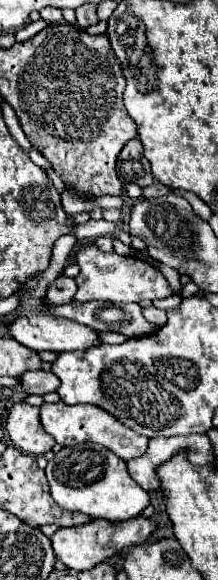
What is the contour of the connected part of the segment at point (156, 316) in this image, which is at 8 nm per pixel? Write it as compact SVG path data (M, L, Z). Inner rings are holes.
M153 305L147 307L147 309L143 309L143 317L145 317L149 323L157 325L157 327L163 327L165 321L167 321L165 311L163 311L163 309L157 309L157 307L153 307Z

